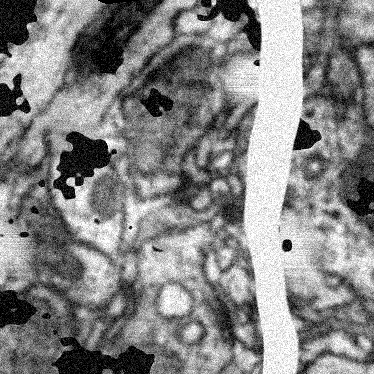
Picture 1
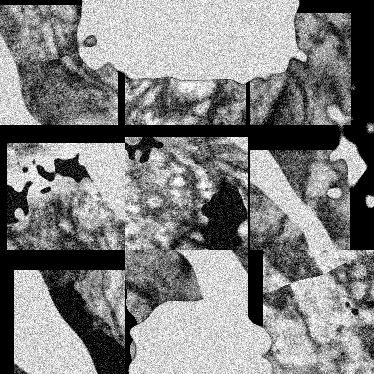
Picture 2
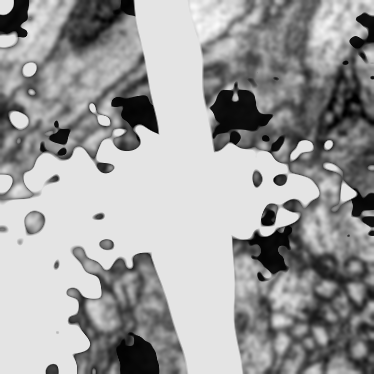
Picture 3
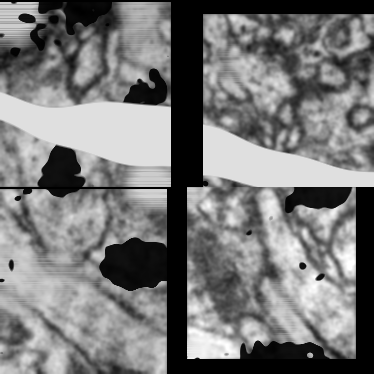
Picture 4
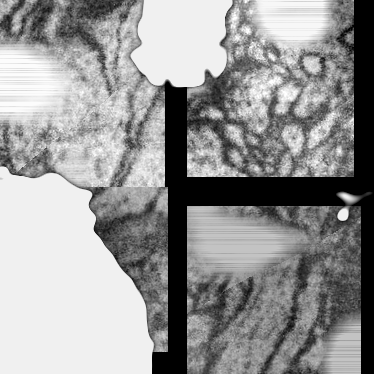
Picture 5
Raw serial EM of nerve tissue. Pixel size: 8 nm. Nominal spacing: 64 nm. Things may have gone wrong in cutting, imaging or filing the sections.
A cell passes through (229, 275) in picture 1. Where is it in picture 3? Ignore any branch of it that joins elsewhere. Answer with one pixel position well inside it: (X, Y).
(294, 294)

